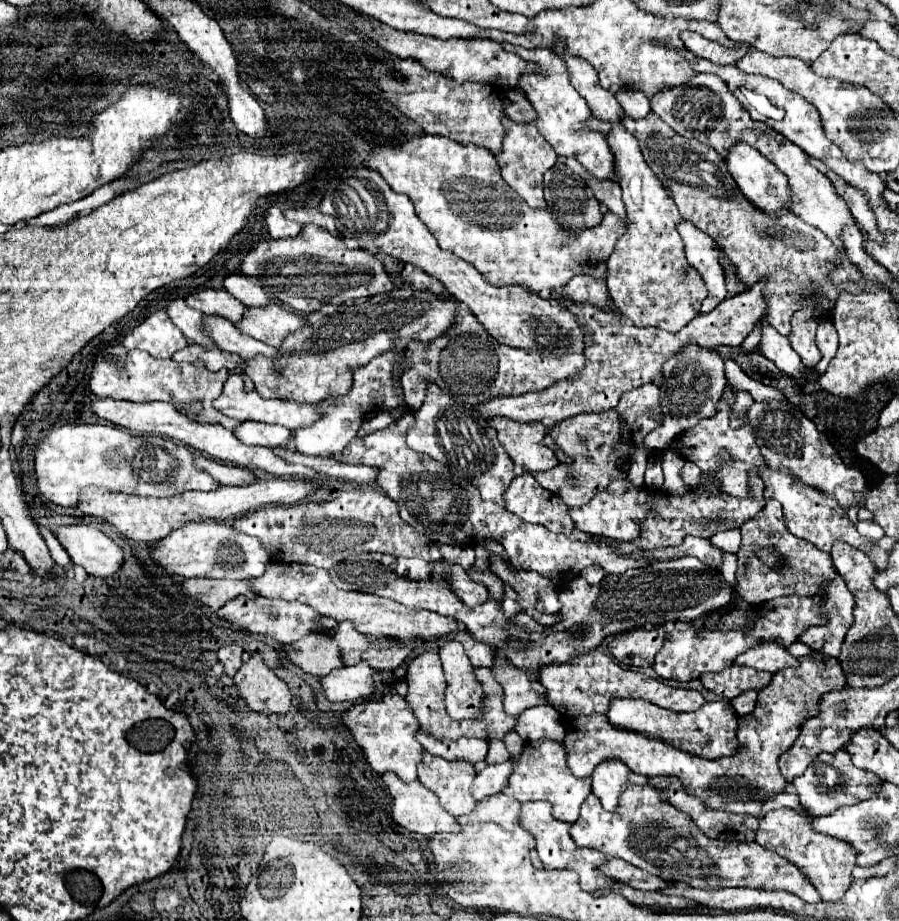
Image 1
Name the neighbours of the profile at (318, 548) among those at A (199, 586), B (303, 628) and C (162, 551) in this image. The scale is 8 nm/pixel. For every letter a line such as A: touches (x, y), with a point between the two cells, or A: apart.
A: apart
B: apart
C: touches (254, 536)

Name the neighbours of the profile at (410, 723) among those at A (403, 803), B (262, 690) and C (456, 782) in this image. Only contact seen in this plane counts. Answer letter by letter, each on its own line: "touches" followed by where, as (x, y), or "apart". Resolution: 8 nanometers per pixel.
A: touches (398, 777)
B: apart
C: touches (420, 765)

